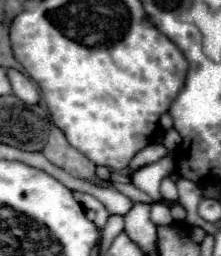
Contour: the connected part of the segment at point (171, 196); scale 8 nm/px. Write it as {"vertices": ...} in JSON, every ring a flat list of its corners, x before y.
{"vertices":[[164,178,164,180,162,180,162,186,160,186,160,194,162,194,164,200,176,202,176,200,178,200,178,188,176,188,176,182,172,182,170,178]]}

